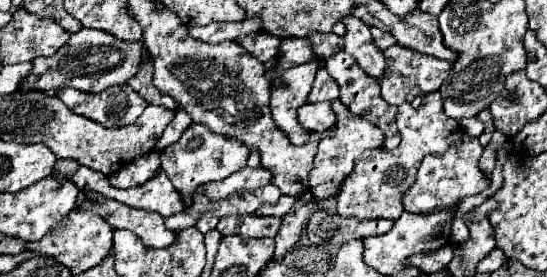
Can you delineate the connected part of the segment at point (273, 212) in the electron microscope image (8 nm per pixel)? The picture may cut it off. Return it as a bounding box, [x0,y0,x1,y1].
[255,194,297,218]

